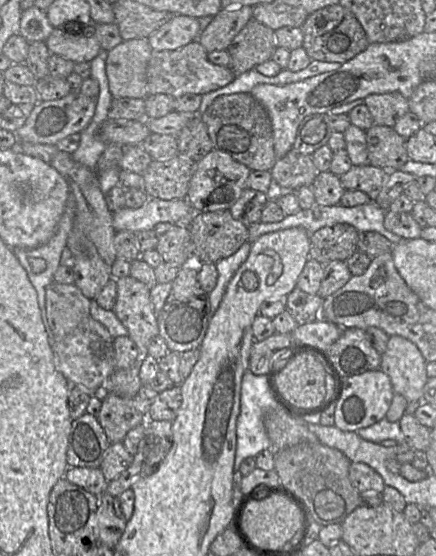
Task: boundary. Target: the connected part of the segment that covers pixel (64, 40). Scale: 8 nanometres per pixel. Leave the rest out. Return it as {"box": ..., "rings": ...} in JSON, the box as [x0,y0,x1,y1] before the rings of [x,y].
{"box":[46,25,102,62],"rings":[[[81,25],[82,32],[72,33],[69,28],[54,28],[46,40],[51,54],[77,62],[90,62],[102,50],[94,26]]]}

